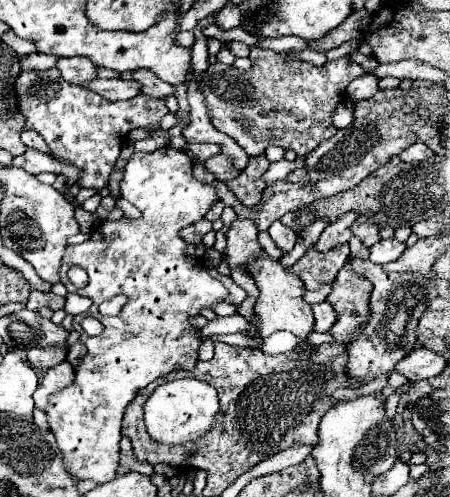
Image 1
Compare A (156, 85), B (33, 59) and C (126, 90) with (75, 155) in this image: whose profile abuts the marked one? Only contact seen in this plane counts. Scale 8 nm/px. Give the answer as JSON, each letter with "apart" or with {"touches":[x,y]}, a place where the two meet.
{"A":{"touches":[151,96]},"B":{"touches":[38,71]},"C":{"touches":[105,97]}}

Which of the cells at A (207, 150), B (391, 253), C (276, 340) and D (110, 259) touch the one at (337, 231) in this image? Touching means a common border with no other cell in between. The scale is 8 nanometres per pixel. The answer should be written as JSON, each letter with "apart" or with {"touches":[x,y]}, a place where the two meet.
{"A":"apart","B":"apart","C":"apart","D":"apart"}

